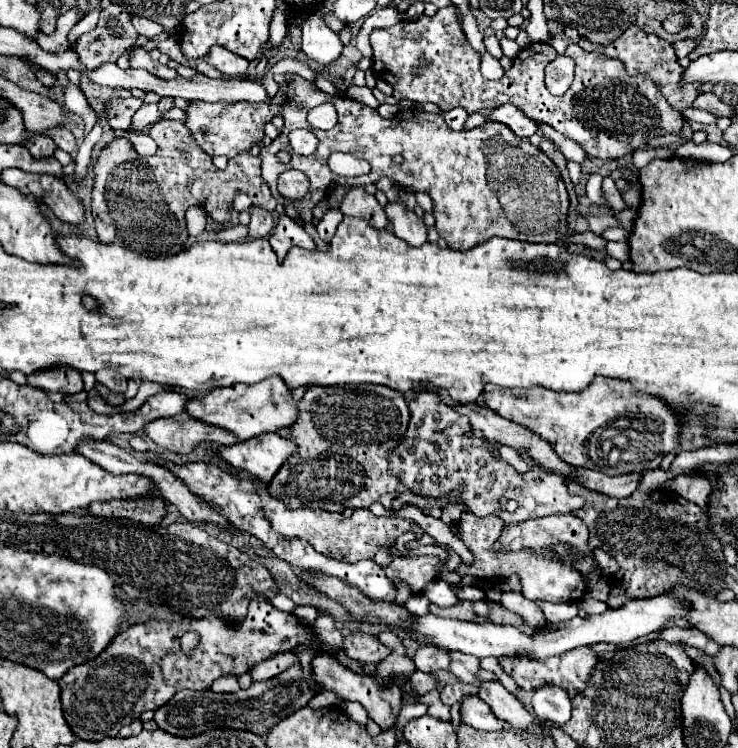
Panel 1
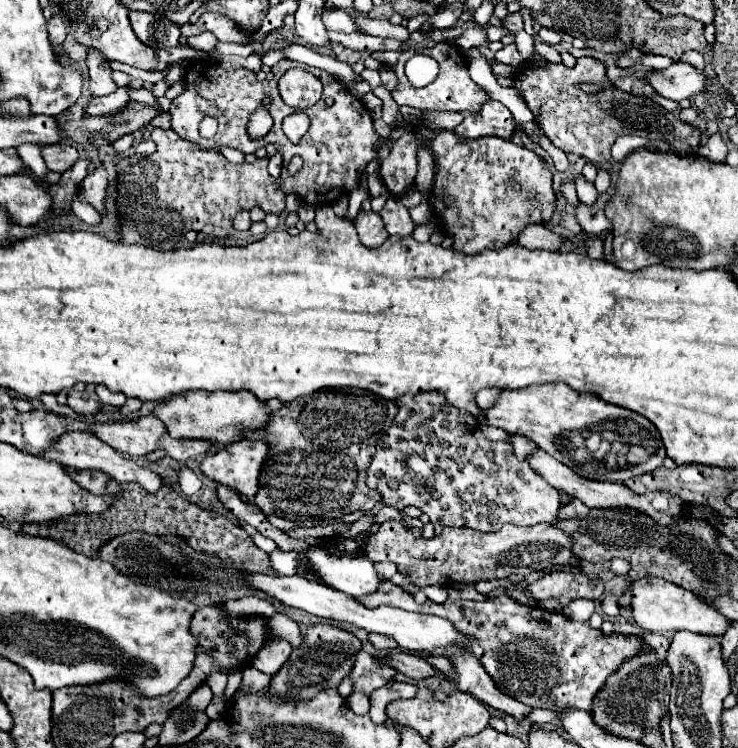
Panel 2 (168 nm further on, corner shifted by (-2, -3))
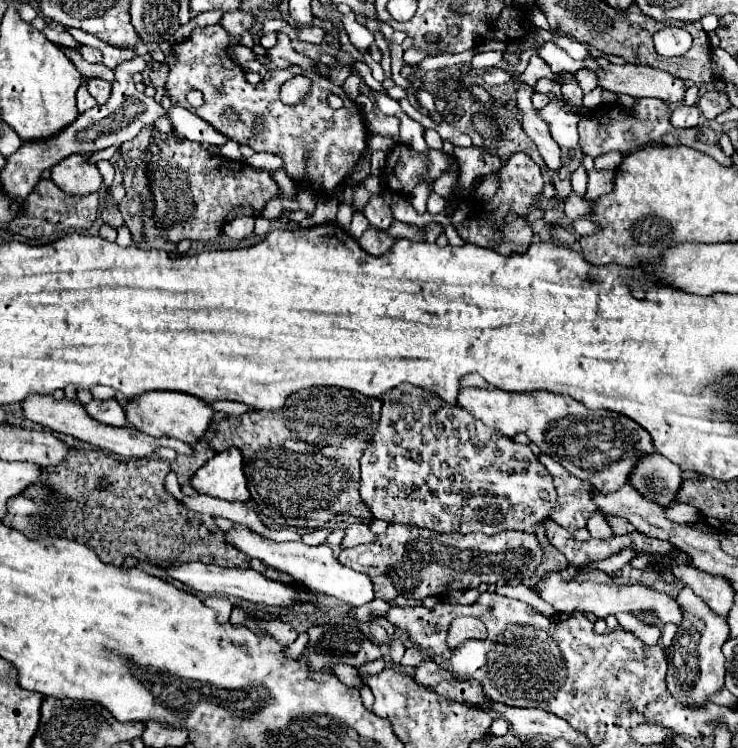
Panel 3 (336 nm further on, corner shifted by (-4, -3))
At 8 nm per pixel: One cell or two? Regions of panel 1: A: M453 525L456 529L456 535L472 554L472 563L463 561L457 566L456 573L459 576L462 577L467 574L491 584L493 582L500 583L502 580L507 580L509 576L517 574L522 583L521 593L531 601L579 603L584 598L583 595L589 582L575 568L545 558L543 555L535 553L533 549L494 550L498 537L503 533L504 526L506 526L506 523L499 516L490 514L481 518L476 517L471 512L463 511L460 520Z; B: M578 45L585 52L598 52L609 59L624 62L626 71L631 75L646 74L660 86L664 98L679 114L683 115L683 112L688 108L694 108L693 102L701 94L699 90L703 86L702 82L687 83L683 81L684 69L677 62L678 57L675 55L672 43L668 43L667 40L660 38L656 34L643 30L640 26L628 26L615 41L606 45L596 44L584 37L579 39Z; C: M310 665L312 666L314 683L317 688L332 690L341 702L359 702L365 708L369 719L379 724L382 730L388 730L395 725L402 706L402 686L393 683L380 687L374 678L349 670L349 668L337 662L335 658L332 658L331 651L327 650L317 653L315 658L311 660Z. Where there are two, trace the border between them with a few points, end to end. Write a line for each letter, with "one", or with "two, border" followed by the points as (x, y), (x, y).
A: one
B: one
C: one

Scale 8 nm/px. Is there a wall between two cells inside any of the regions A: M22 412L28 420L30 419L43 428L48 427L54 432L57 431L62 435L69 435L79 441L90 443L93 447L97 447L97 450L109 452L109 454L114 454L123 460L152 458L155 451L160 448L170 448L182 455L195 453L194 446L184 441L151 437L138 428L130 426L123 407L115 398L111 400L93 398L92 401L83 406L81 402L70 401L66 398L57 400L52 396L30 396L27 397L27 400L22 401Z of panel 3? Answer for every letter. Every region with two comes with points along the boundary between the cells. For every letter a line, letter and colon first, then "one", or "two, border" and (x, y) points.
A: two, border (84, 406), (84, 409), (100, 422), (113, 426), (128, 425)

